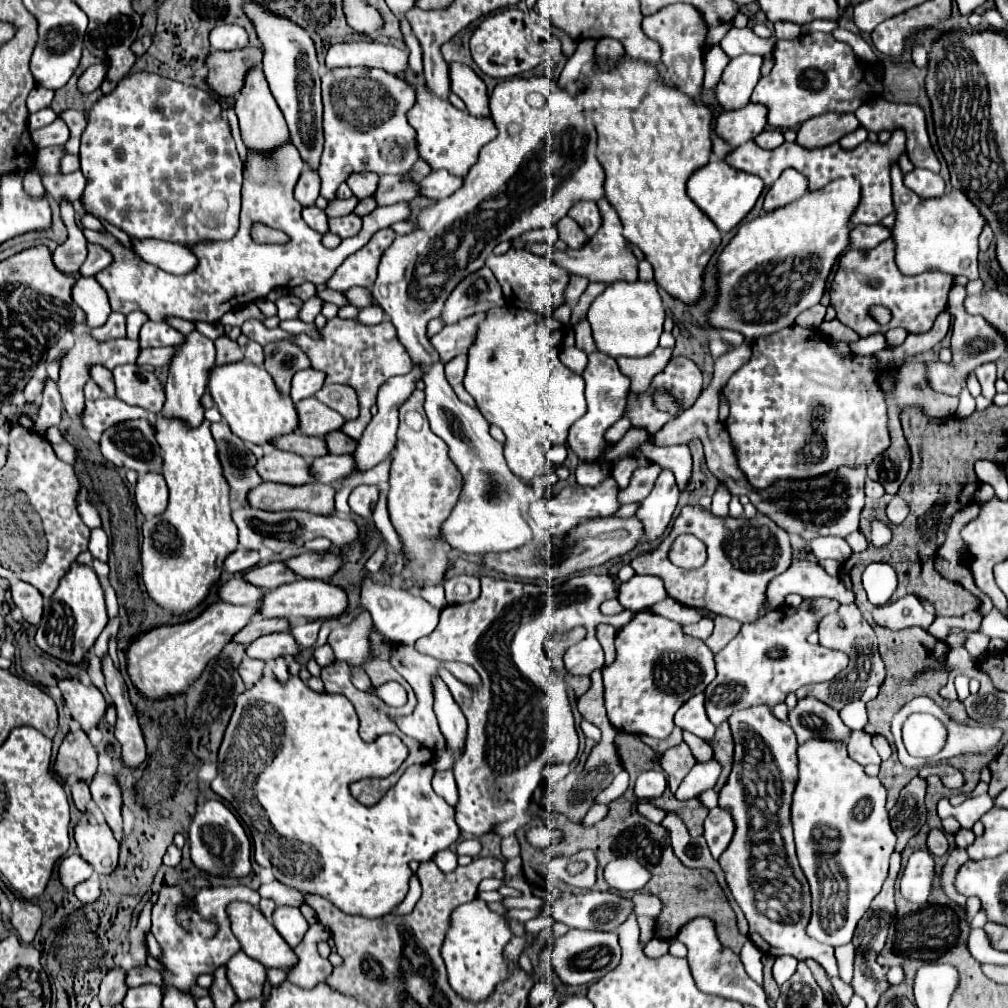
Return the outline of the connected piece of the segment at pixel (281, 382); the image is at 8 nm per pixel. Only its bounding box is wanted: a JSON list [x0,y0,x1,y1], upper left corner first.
[263,341,311,395]

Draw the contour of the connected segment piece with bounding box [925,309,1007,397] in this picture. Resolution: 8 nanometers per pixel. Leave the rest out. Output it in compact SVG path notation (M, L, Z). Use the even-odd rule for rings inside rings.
M965 309L953 311L953 324L951 328L951 363L943 363L943 361L929 361L925 363L925 371L927 371L927 381L933 387L933 391L943 393L943 395L951 395L957 397L961 393L961 385L963 381L983 363L991 363L997 361L999 357L1003 357L1007 353L1005 349L1005 341L1001 335L997 335L997 331L993 327L987 325L987 321L981 315L969 315Z

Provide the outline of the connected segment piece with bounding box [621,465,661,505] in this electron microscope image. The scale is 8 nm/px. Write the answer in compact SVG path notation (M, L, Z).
M649 465L649 467L637 469L633 473L633 477L631 477L629 487L621 489L621 505L643 501L651 493L651 489L653 489L655 479L657 479L659 473L661 473L659 465Z

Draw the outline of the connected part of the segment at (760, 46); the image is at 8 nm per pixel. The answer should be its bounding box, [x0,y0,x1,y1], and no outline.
[721,25,777,59]

